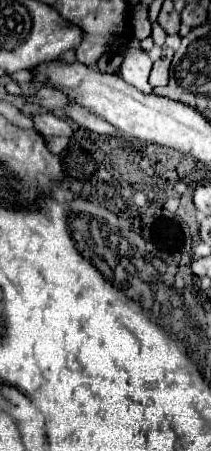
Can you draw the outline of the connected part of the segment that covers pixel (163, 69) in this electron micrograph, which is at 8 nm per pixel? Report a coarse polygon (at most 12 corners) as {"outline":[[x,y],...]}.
{"outline":[[163,48],[149,74],[151,86],[169,82],[173,48]]}

